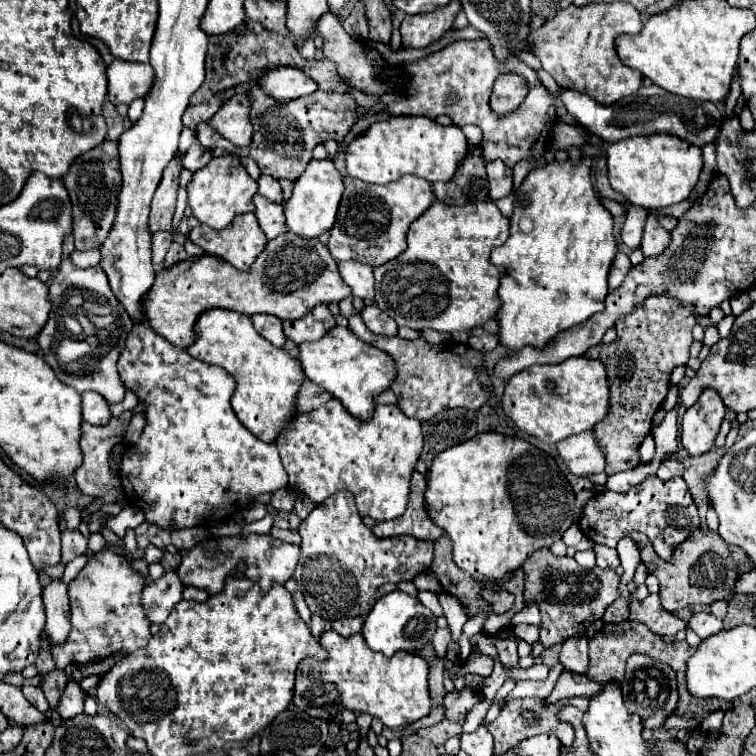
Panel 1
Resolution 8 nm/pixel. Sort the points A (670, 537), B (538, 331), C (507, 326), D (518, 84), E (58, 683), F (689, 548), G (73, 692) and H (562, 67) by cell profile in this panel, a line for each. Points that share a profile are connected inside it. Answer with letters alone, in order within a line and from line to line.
A
B C
D
E
F
G
H

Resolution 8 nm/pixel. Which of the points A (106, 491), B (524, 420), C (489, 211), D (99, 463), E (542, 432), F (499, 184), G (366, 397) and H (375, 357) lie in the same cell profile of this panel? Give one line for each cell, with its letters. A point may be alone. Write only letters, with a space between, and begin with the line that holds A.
A D
B E
C
F
G H

